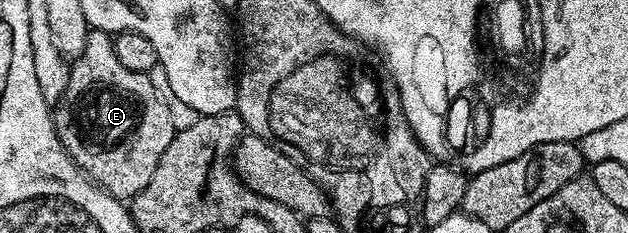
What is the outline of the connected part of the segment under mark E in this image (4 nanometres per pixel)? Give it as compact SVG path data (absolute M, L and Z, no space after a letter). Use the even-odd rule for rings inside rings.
M90 30L82 53L73 59L68 88L53 107L58 138L79 170L110 195L129 200L148 188L164 148L176 133L168 104L160 100L149 74L124 68L114 51L114 39L103 30Z

